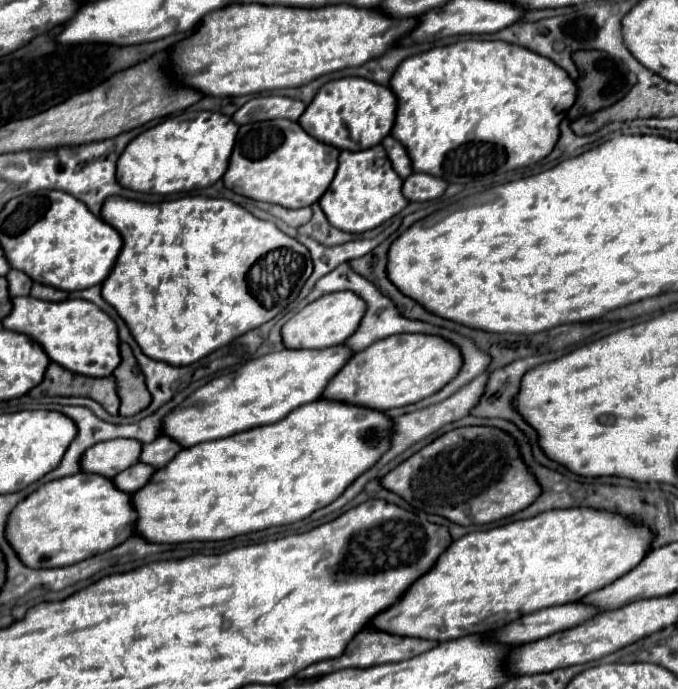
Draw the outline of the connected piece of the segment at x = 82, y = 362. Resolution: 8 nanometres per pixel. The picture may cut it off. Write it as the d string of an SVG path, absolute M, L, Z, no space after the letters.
M21 296L21 298L13 300L13 312L7 318L3 318L1 324L7 330L27 334L29 338L39 342L53 362L57 362L59 366L63 366L63 368L67 368L67 370L71 370L75 374L93 376L93 378L103 378L101 374L111 376L113 370L121 362L121 356L119 356L119 336L117 336L115 322L109 316L105 316L103 310L97 310L97 306L93 306L91 302L85 302L85 300L45 302L45 300L37 300L37 298L31 298L31 296Z

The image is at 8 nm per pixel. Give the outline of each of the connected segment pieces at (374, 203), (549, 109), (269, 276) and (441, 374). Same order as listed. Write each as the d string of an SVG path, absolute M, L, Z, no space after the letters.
M381 144L367 148L367 150L359 150L359 152L343 150L339 156L337 174L329 190L321 196L319 206L323 208L327 220L335 228L361 234L365 230L377 228L379 224L399 214L409 204L409 200L401 192L401 186L403 186L403 180L393 170L387 158L387 152Z
M463 40L409 56L395 70L391 90L399 100L391 136L405 144L415 172L445 178L449 184L503 174L549 156L559 140L559 124L577 98L577 84L563 68L541 54L501 40Z
M109 196L99 216L117 228L123 238L121 254L101 284L101 294L125 320L141 350L145 350L149 358L161 358L161 362L173 366L193 364L277 316L297 298L313 272L309 250L299 240L283 234L273 222L259 220L225 198L185 196L145 204Z
M397 334L353 354L325 386L323 398L385 412L435 394L457 376L459 368L461 352L451 342L429 334Z

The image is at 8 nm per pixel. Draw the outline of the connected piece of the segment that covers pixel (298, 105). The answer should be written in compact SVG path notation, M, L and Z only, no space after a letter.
M259 96L251 98L247 104L243 104L235 114L233 120L237 124L249 124L249 122L261 122L261 120L273 120L273 118L287 118L297 122L299 116L305 112L305 104L295 98L287 96Z

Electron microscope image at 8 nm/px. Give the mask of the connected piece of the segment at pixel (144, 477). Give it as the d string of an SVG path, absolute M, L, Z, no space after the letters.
M139 462L139 464L135 464L135 466L131 466L131 468L123 470L123 472L119 472L115 478L111 478L111 482L117 486L117 490L125 490L125 492L131 494L131 490L135 492L143 484L147 484L147 480L151 478L153 472L155 470L149 470L149 466L141 466L141 462Z

